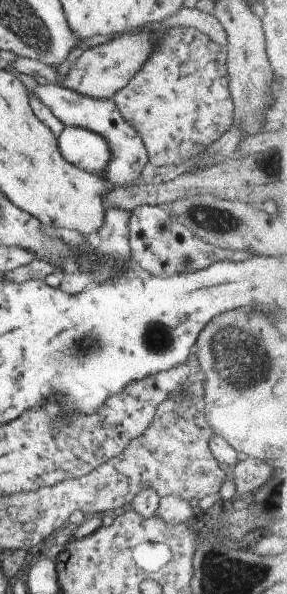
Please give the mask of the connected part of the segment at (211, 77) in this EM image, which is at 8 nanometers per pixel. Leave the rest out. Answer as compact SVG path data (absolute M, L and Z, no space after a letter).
M173 27L158 36L158 42L150 57L130 81L113 96L123 118L144 141L148 160L155 166L183 165L197 157L226 133L234 122L234 104L226 67L226 47L215 44L206 34L193 27Z

